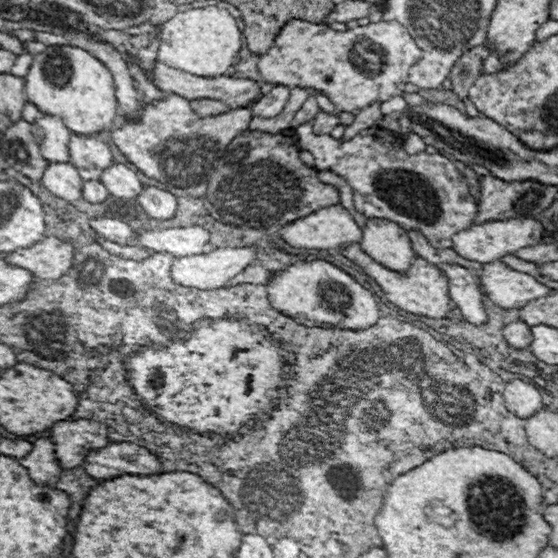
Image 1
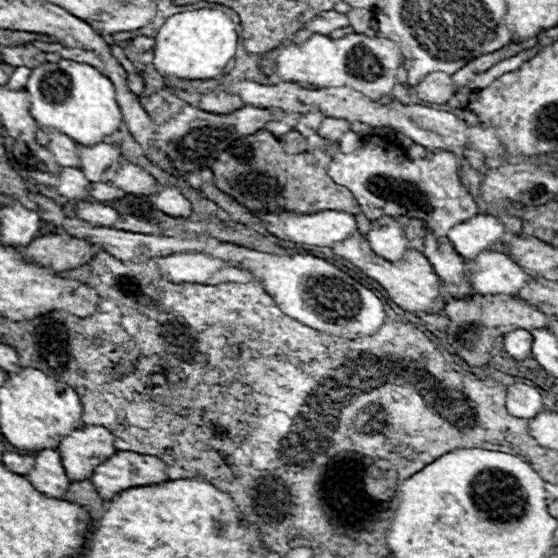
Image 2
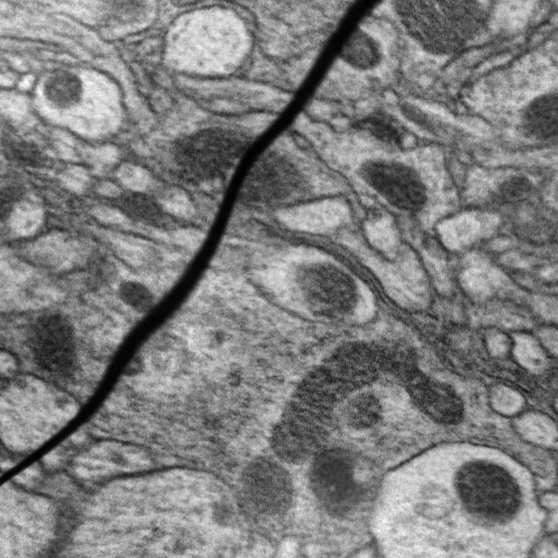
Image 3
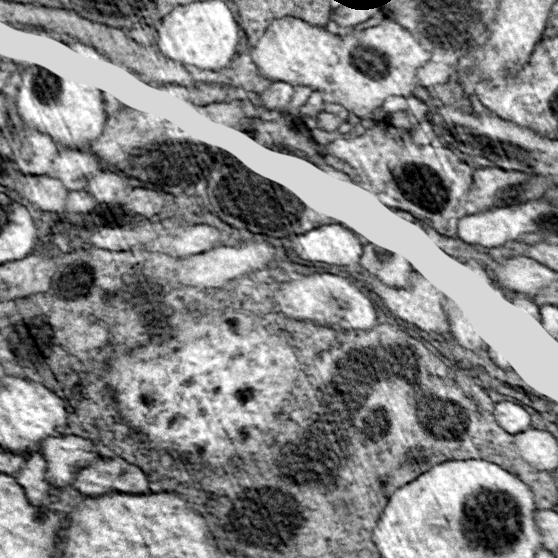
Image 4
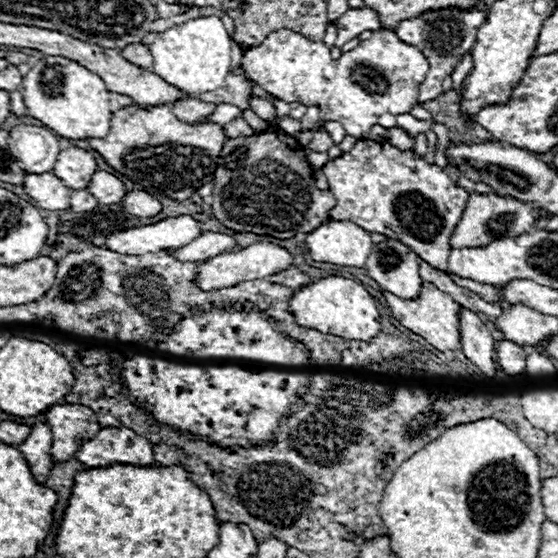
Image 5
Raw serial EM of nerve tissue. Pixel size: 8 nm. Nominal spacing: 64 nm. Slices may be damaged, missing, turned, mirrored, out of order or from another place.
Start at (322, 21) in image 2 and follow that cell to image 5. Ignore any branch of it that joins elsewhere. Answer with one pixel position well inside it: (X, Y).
(351, 26)

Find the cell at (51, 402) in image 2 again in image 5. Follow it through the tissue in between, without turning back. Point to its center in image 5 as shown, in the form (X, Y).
(26, 377)

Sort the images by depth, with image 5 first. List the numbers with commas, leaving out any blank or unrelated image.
5, 4, 1, 3, 2

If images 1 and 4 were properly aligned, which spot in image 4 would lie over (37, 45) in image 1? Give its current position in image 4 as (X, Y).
(28, 67)

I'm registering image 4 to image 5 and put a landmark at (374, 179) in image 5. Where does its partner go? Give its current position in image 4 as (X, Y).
(382, 156)

